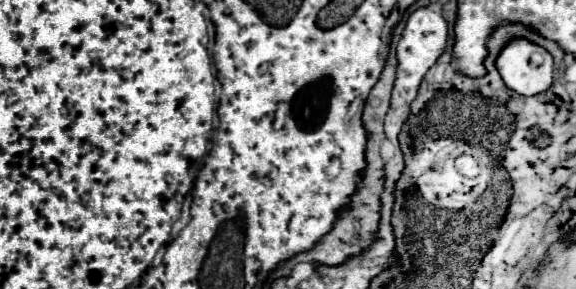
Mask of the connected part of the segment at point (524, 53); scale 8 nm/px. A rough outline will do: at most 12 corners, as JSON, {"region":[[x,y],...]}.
{"region":[[513,37],[495,59],[503,83],[537,95],[553,83],[553,57]]}

